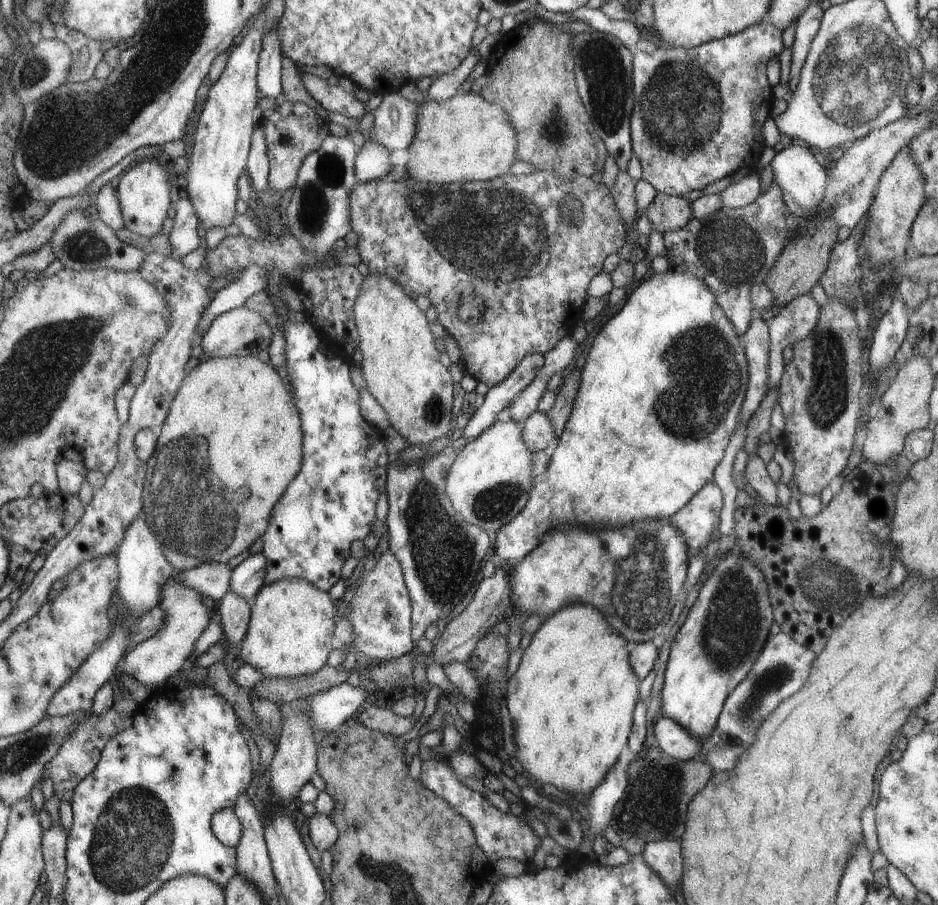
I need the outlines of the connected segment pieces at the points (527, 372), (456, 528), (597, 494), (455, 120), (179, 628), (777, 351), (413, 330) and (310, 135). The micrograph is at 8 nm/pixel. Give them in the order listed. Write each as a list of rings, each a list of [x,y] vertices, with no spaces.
[[[531,353],[522,359],[522,362],[510,372],[499,384],[488,388],[488,391],[479,399],[477,408],[462,431],[462,436],[473,440],[496,420],[495,415],[518,393],[529,386],[535,378],[536,372],[543,366],[544,355]]]
[[[448,444],[432,456],[425,456],[423,460],[404,465],[391,456],[386,470],[386,500],[388,509],[385,524],[387,525],[388,551],[398,560],[402,570],[404,583],[408,590],[411,603],[410,636],[416,641],[425,632],[425,628],[432,622],[444,618],[455,608],[455,604],[463,598],[463,594],[471,588],[477,570],[481,568],[481,560],[489,548],[487,533],[478,526],[464,521],[451,504],[446,493],[446,478],[451,463],[454,462],[453,447]]]
[[[671,266],[660,273],[649,271],[629,294],[622,308],[603,324],[592,340],[588,353],[585,353],[587,358],[583,365],[582,382],[578,388],[577,398],[555,442],[556,447],[549,454],[549,464],[545,472],[547,477],[531,488],[526,506],[506,524],[504,529],[495,532],[495,548],[492,557],[500,562],[522,559],[538,546],[545,534],[554,531],[555,527],[579,524],[580,527],[598,529],[601,526],[615,526],[619,522],[630,525],[634,523],[633,520],[668,519],[681,507],[685,507],[705,484],[713,480],[715,467],[721,462],[727,443],[730,442],[730,436],[739,423],[738,412],[741,410],[749,379],[749,365],[746,356],[743,356],[744,350],[739,346],[734,325],[727,320],[726,313],[718,305],[714,293],[702,280],[691,275],[690,272],[673,270]]]
[[[469,90],[464,93],[455,93],[451,98],[444,101],[429,101],[421,102],[420,107],[416,110],[416,133],[414,134],[411,144],[407,148],[408,160],[405,165],[407,172],[416,181],[423,181],[424,183],[464,183],[469,181],[486,181],[495,177],[500,177],[508,172],[509,166],[517,161],[517,133],[514,131],[514,126],[510,123],[508,114],[497,104],[486,101],[482,96],[475,94]]]
[[[176,573],[171,575],[166,585],[163,585],[157,604],[164,612],[164,623],[153,636],[136,644],[135,648],[121,660],[119,667],[120,673],[132,676],[151,691],[164,686],[169,676],[183,669],[191,661],[195,655],[193,644],[211,620],[207,615],[207,606],[201,601],[202,596],[194,588],[180,583],[175,576]]]
[[[810,294],[791,299],[777,316],[771,318],[769,324],[770,352],[767,363],[767,374],[771,386],[777,386],[783,372],[781,351],[785,346],[807,337],[815,328],[819,307]]]
[[[367,273],[353,311],[366,389],[383,407],[390,426],[410,445],[443,436],[451,420],[451,376],[437,360],[435,338],[413,297],[390,277]]]
[[[283,101],[277,109],[266,114],[263,127],[268,158],[267,188],[283,192],[293,186],[298,168],[305,156],[315,150],[328,136],[328,122],[303,103]]]

